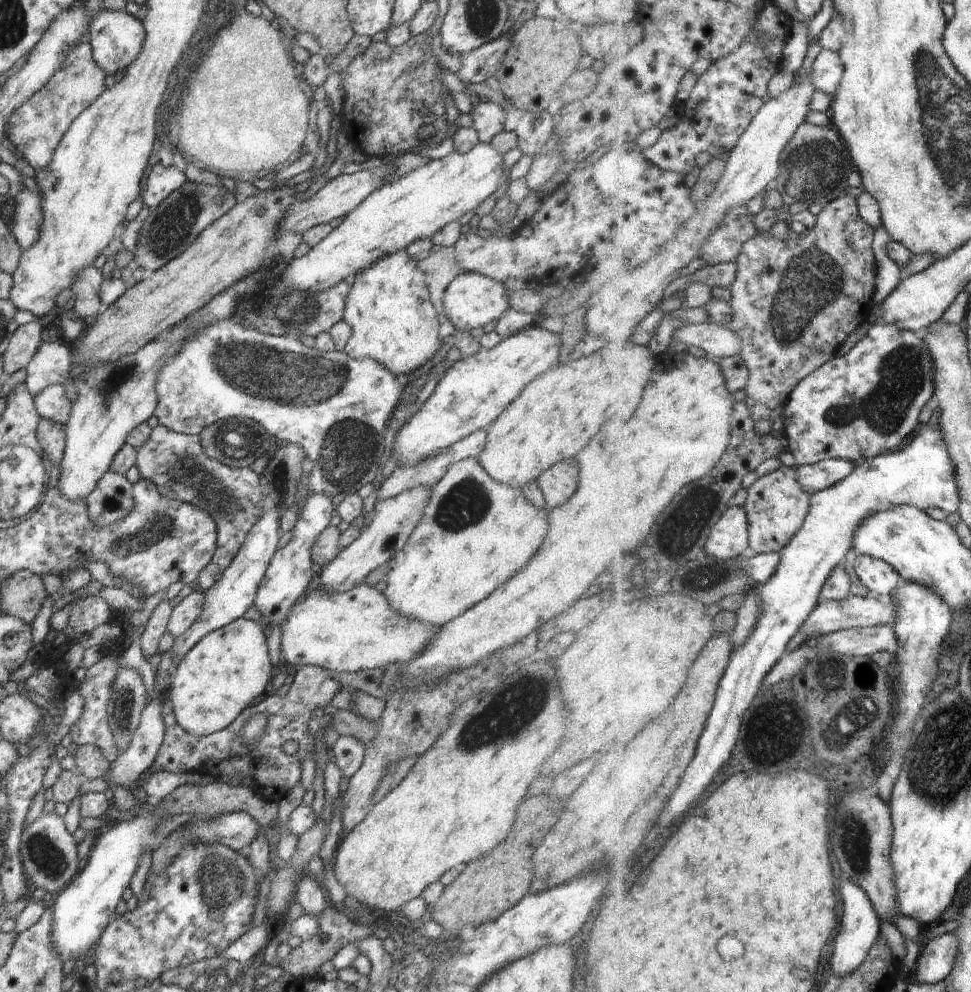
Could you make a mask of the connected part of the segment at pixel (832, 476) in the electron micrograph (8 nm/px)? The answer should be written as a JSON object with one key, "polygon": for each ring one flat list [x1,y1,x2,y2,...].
{"polygon":[[826,459,815,465,796,468,799,470,800,482,809,493,814,494,847,479,858,468,858,463,846,459]]}

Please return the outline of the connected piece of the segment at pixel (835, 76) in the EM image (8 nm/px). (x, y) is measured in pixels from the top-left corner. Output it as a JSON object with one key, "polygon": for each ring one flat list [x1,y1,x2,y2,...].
{"polygon":[[823,48,813,62,813,79,818,91,836,95,846,72,845,62,839,51]]}

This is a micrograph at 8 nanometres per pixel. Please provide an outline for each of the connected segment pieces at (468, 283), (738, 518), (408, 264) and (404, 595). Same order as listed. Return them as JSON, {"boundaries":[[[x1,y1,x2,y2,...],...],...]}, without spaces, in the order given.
{"boundaries":[[[482,273,459,274,443,292,443,307,448,320,458,331,468,332,498,320,509,308,505,286]],[[744,506,730,507,722,515,707,542,706,554,734,563,739,556,752,552,751,520]],[[401,250,378,259,371,267,350,280,351,289,346,299,343,316,343,320,352,329,352,336,343,350,350,358,371,358,397,376,414,372,438,352,442,344,438,315,425,283,427,276,423,270,420,270,418,263,410,259,405,250]],[[475,458,459,460,453,465,450,465,441,476,437,476,437,483,431,488,430,500,428,501,423,516,420,518,421,521,416,525,411,536,408,537,402,550,399,550,398,553,384,564,387,568,387,575,384,581,388,582,388,585,383,595,388,599,392,608,397,610,397,613,405,617,421,620,429,625,438,626,450,622,453,618,471,609,475,604,482,602,499,586,508,582,508,578,512,578,516,572,520,572,520,570,532,560,532,556,536,554,536,550,540,548,540,544,542,544,542,540,544,540,544,536,546,536,546,532,548,532,548,518,546,518,546,512,540,510,540,508,536,508,534,504,530,504,530,502,524,498,520,488,496,482]]]}

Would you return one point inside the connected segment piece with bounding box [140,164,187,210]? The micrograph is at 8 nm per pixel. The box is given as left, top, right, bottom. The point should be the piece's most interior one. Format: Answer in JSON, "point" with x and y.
{"point":[162,181]}

